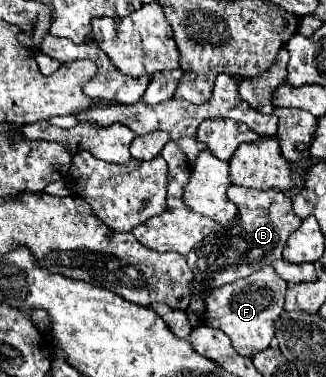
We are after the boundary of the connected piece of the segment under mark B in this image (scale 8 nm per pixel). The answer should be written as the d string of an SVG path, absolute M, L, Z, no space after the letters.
M234 185L228 189L228 199L238 205L240 221L230 231L208 235L188 253L188 265L194 271L194 285L192 285L192 301L186 313L192 327L196 327L202 319L204 291L212 287L220 287L224 283L234 283L236 279L242 279L262 269L264 265L282 259L282 249L286 245L286 239L302 223L302 219L298 219L298 215L292 209L290 197L280 193L278 189L258 191L258 189L246 189Z

